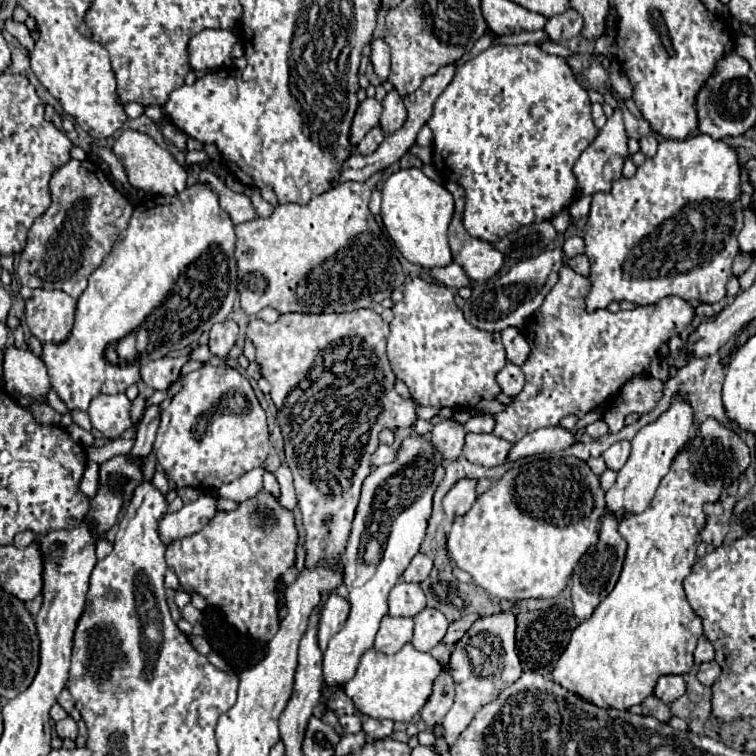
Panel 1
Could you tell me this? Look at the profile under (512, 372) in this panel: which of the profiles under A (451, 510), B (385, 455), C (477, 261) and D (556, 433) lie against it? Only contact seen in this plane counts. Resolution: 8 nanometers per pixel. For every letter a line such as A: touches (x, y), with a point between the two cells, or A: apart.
A: apart
B: apart
C: apart
D: apart

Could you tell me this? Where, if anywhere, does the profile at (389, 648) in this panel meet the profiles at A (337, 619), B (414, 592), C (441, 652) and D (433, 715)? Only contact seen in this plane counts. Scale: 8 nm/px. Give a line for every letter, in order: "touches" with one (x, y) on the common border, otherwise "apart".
A: apart
B: touches (400, 616)
C: apart
D: apart

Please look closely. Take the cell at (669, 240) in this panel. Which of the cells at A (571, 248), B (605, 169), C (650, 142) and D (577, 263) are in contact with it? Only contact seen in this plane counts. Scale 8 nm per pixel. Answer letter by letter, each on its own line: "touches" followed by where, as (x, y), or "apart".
A: touches (584, 243)
B: touches (610, 188)
C: touches (656, 150)
D: touches (588, 263)

